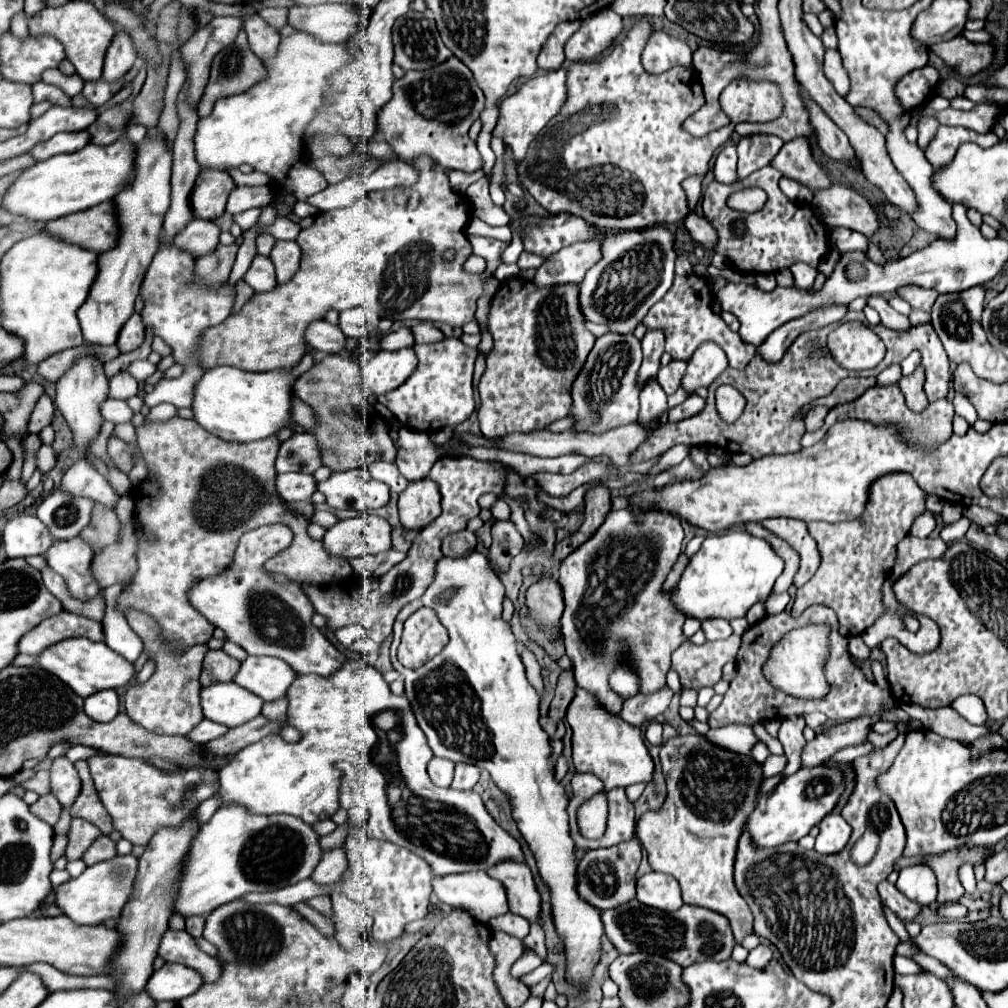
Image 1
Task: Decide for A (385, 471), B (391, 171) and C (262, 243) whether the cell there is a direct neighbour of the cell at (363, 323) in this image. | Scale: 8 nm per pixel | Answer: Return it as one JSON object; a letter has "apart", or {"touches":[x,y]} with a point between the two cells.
{"A":"apart","B":"apart","C":"apart"}

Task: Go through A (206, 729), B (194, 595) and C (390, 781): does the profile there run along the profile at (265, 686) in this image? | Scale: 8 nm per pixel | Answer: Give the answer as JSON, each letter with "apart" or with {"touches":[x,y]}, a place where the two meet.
{"A":"apart","B":{"touches":[277,658]},"C":{"touches":[289,685]}}

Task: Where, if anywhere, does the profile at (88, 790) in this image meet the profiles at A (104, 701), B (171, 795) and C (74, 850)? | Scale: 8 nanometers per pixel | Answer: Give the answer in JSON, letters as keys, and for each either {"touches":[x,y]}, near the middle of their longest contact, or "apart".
{"A":"apart","B":{"touches":[99,795]},"C":{"touches":[90,822]}}

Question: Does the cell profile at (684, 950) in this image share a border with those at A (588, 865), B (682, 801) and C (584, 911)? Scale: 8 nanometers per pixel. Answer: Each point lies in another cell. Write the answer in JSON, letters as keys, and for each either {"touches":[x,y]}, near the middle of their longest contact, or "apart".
{"A":{"touches":[617,905]},"B":{"touches":[719,914]},"C":{"touches":[602,923]}}

